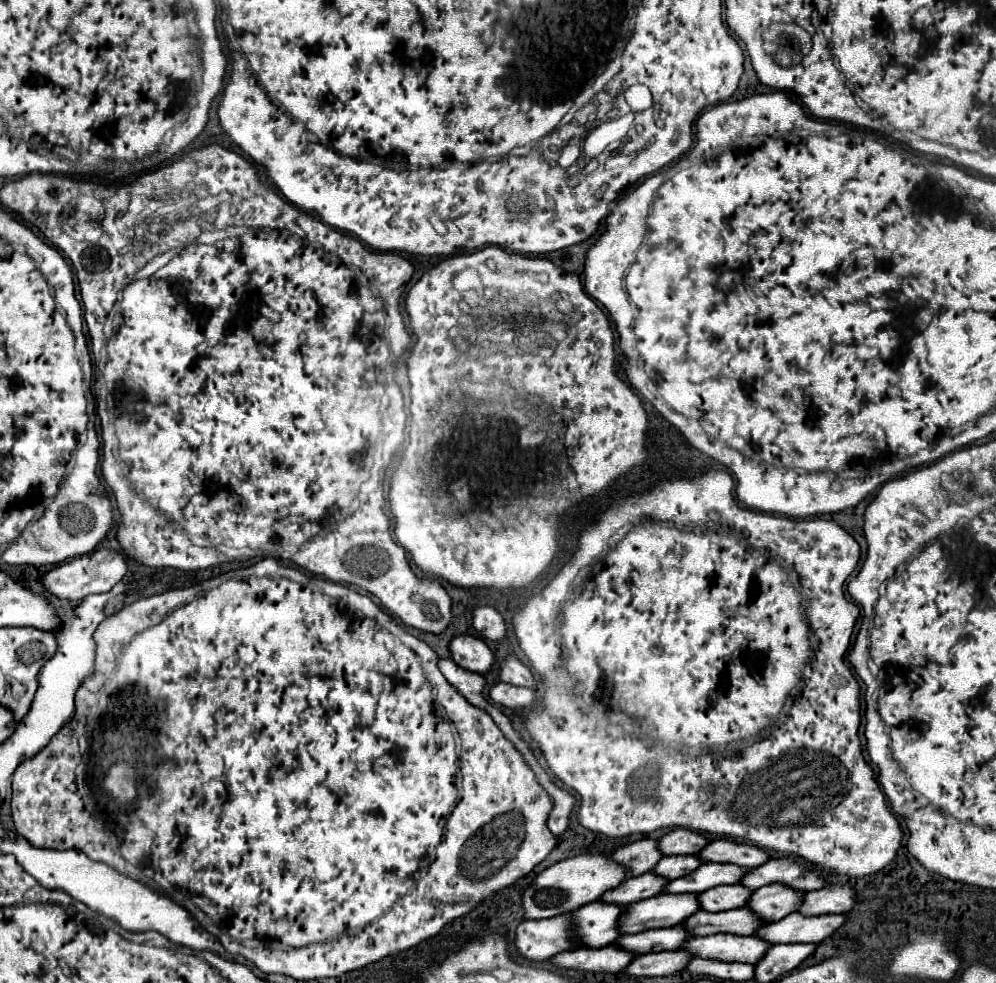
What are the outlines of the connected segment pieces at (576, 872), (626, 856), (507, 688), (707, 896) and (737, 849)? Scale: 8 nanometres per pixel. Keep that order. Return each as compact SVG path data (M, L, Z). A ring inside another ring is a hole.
M582 854L556 862L554 866L540 872L532 880L532 884L524 890L522 894L524 920L544 920L564 912L572 912L588 902L598 900L600 894L616 888L622 880L624 870L620 870L620 866L612 866L612 862L608 862L608 854Z
M644 838L632 844L620 846L610 854L610 858L612 862L624 866L630 876L640 876L644 872L650 872L652 866L656 866L658 858L662 858L662 854L656 850L656 840Z
M506 682L492 684L488 690L488 696L494 704L506 706L506 708L528 708L536 700L534 690L514 686L514 684L506 684Z
M740 884L732 886L716 886L706 892L698 894L698 904L706 912L724 912L724 910L734 910L742 908L744 902L748 902L748 894L752 890L744 890Z
M714 840L706 844L704 850L698 852L698 858L702 862L718 862L718 864L736 864L740 868L756 868L770 856L750 844L738 844L734 840Z

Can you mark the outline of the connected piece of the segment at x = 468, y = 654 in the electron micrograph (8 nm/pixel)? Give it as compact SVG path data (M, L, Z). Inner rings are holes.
M470 634L454 636L448 644L448 650L452 654L452 660L470 672L484 674L494 664L492 650L480 638L470 636Z

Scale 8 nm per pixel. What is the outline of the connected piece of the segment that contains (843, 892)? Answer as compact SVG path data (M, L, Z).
M824 886L820 890L806 892L798 908L804 916L822 914L846 914L854 906L854 890L848 886Z

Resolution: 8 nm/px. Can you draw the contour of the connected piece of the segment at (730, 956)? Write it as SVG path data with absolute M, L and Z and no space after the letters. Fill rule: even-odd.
M712 934L704 938L688 938L680 946L680 950L698 958L746 964L756 964L768 948L770 944L756 936L736 936L736 934L716 934L716 936Z

